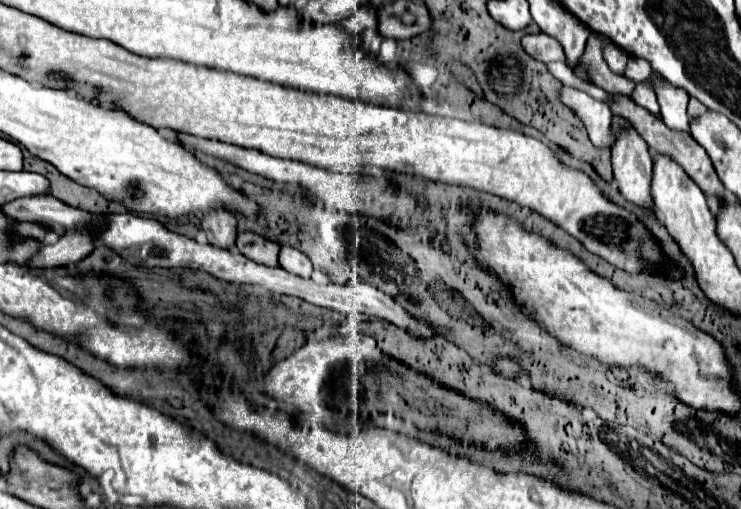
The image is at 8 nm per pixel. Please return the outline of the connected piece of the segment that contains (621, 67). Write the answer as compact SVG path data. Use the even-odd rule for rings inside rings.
M608 43L604 48L604 59L609 68L616 74L623 75L629 56L614 43Z

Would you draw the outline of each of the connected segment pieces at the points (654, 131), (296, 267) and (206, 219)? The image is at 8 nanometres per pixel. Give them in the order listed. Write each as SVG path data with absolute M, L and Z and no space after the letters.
M616 96L616 102L608 102L612 112L616 112L618 116L626 118L632 122L632 126L636 128L636 132L644 138L644 142L648 144L650 152L660 154L660 156L668 156L672 158L676 164L680 164L684 168L684 172L700 186L700 190L706 194L708 200L716 200L716 202L724 202L724 184L720 184L720 178L716 174L716 170L712 168L712 162L706 154L706 150L688 134L678 132L678 130L670 130L666 128L666 124L662 120L656 120L654 116L648 116L648 112L644 112L644 108L636 108L632 106L632 100L628 96Z
M282 246L280 248L280 256L278 256L280 268L284 268L290 274L302 276L302 278L310 278L312 274L312 262L306 254L302 254L300 250L292 248L292 246Z
M226 208L206 210L202 214L200 228L204 230L212 246L232 248L236 242L236 216L232 210L226 210Z

